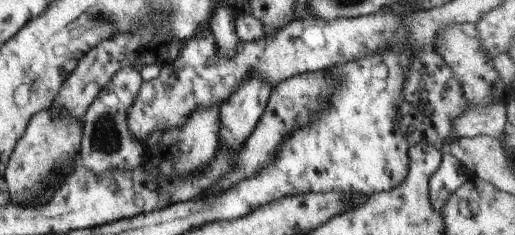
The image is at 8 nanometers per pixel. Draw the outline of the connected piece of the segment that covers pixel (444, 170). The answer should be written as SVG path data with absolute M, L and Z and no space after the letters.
M441 152L439 166L428 180L428 197L431 206L438 211L452 192L459 188L469 174L462 164L449 152Z

